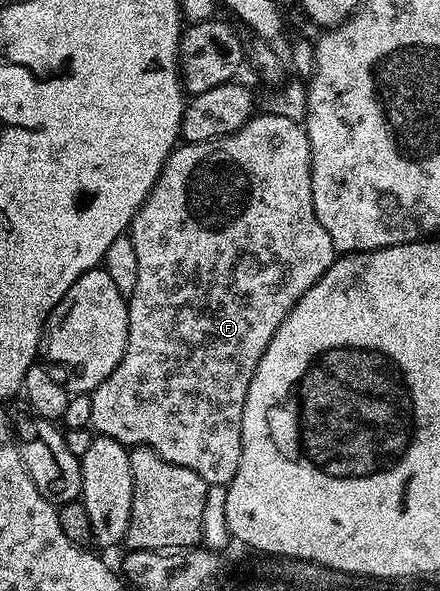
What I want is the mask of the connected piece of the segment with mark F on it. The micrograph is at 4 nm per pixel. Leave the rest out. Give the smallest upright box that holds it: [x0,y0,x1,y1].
[90,113,337,487]

